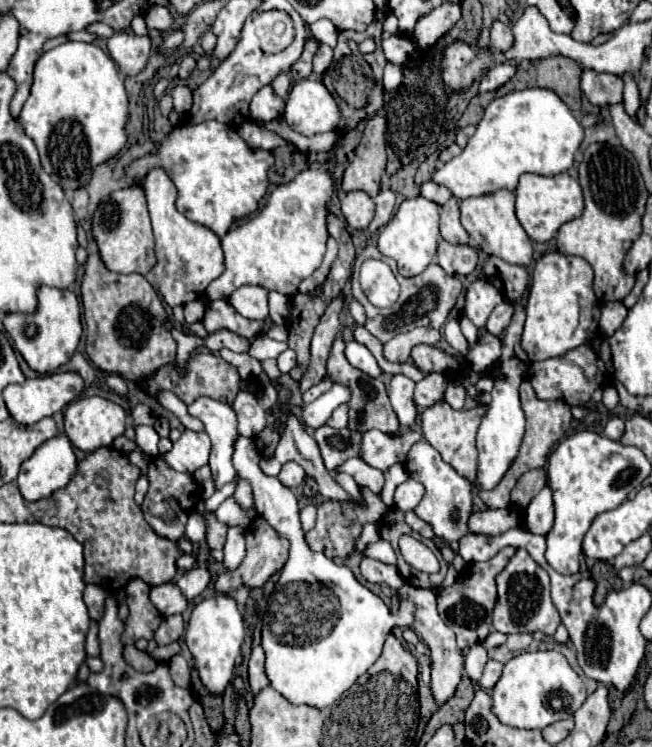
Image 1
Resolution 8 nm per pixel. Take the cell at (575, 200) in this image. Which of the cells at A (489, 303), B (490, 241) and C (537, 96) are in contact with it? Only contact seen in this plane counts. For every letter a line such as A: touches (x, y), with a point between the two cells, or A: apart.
A: apart
B: touches (518, 220)
C: touches (540, 175)

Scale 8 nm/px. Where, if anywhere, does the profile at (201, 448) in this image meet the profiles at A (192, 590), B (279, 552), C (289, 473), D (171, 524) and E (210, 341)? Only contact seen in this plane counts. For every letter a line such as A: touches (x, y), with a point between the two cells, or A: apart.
A: apart
B: apart
C: apart
D: touches (172, 468)
E: apart

